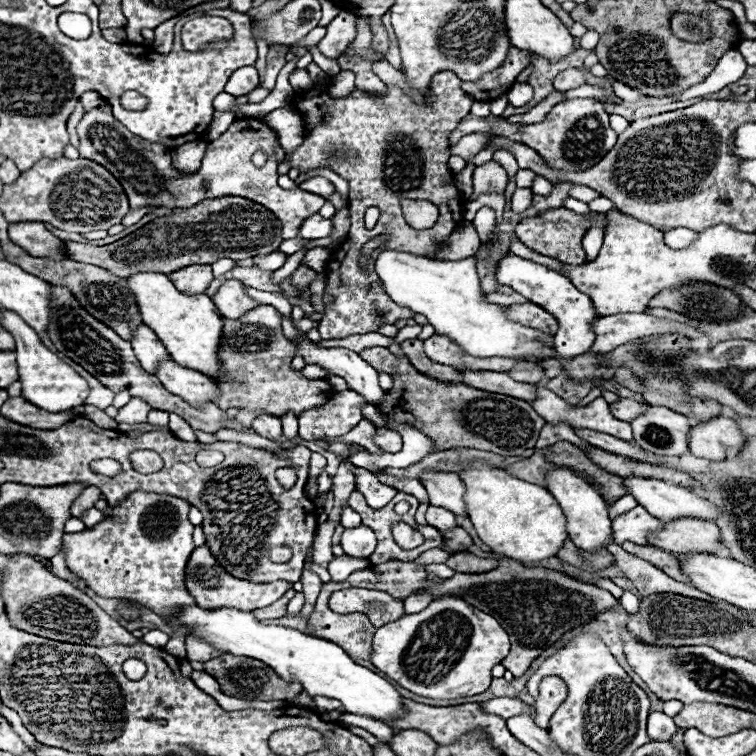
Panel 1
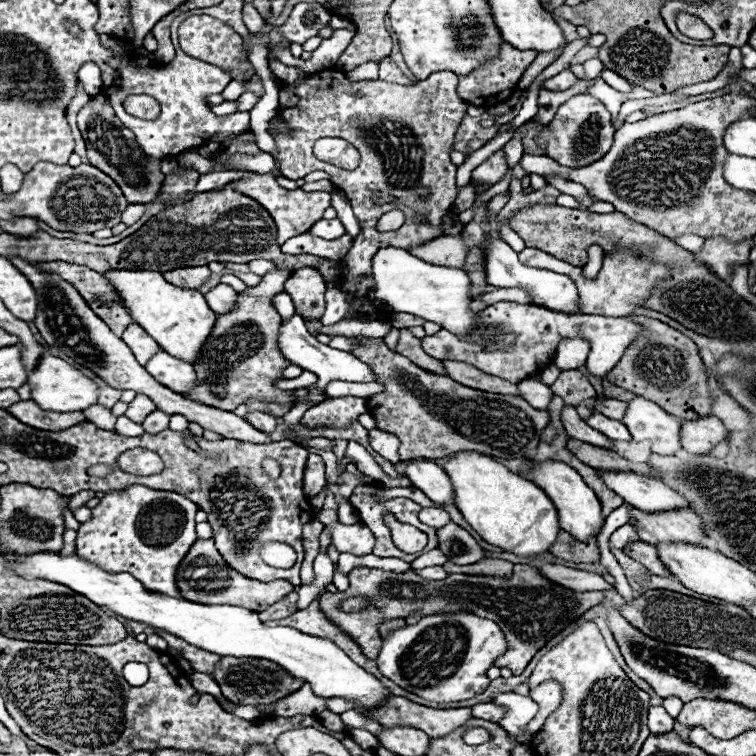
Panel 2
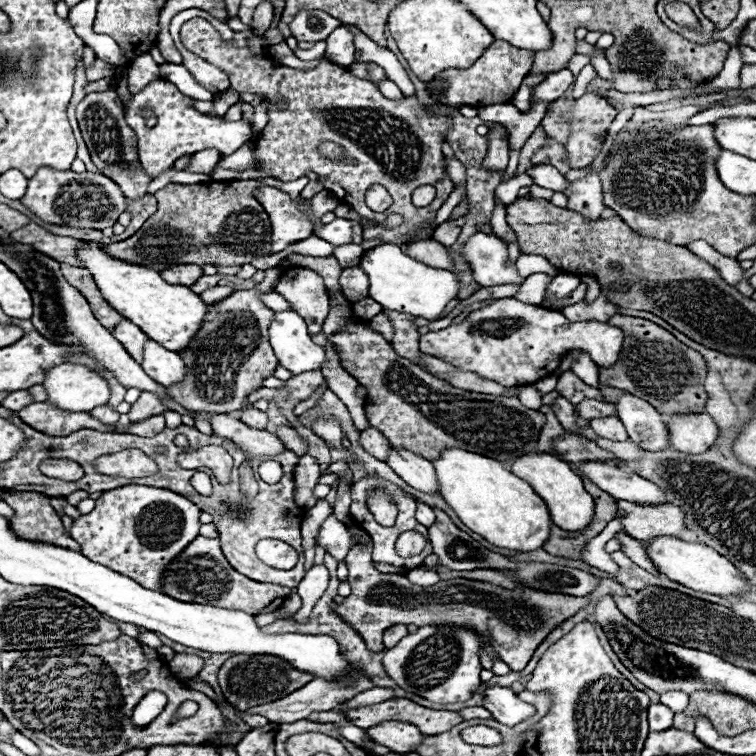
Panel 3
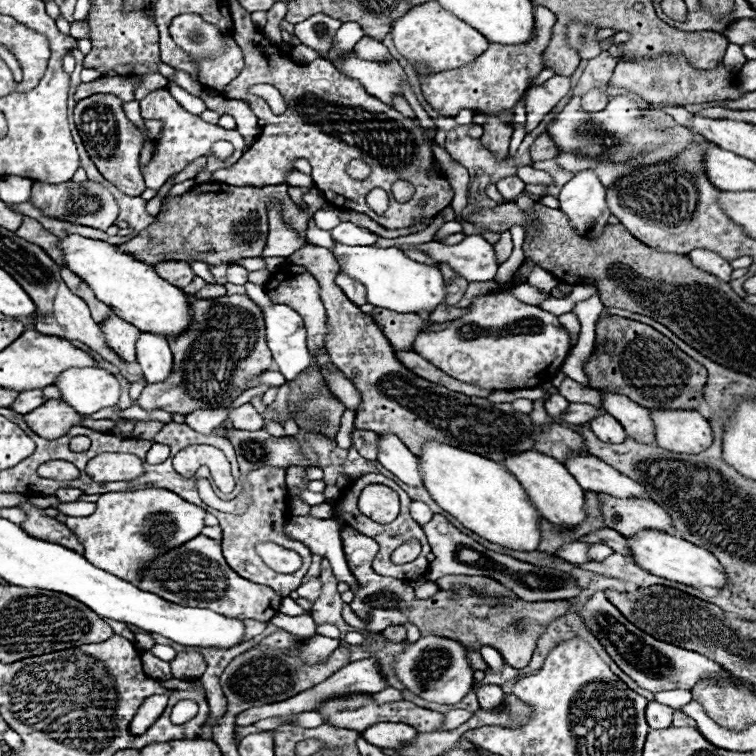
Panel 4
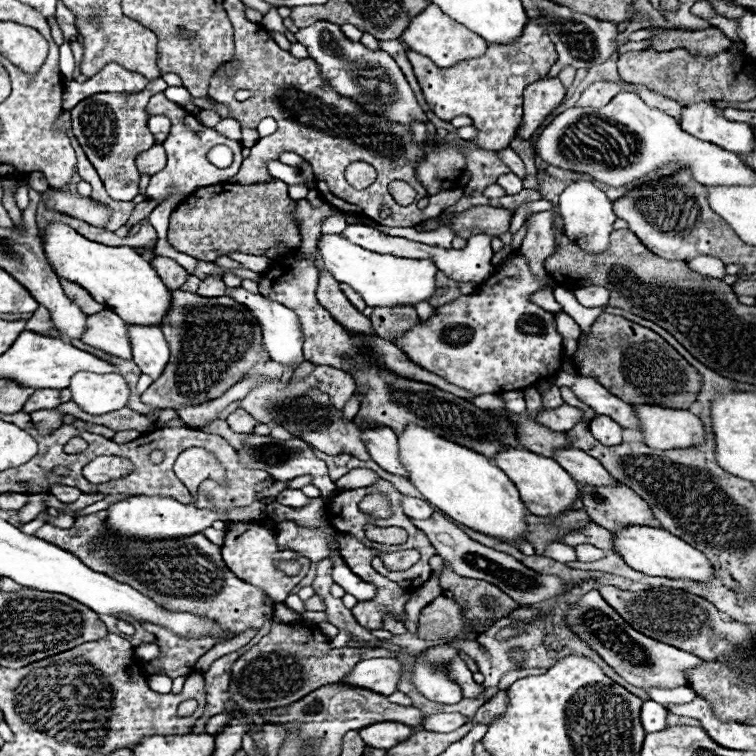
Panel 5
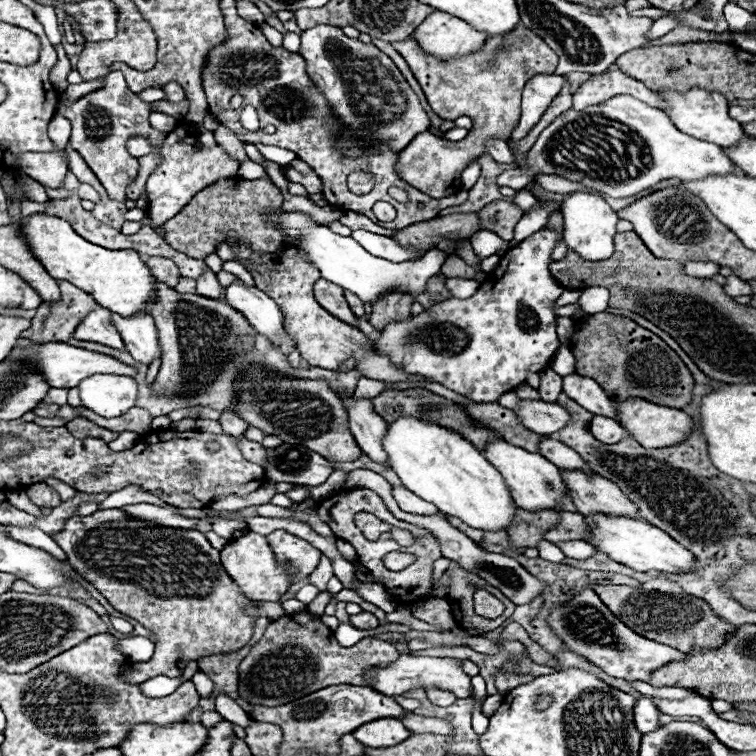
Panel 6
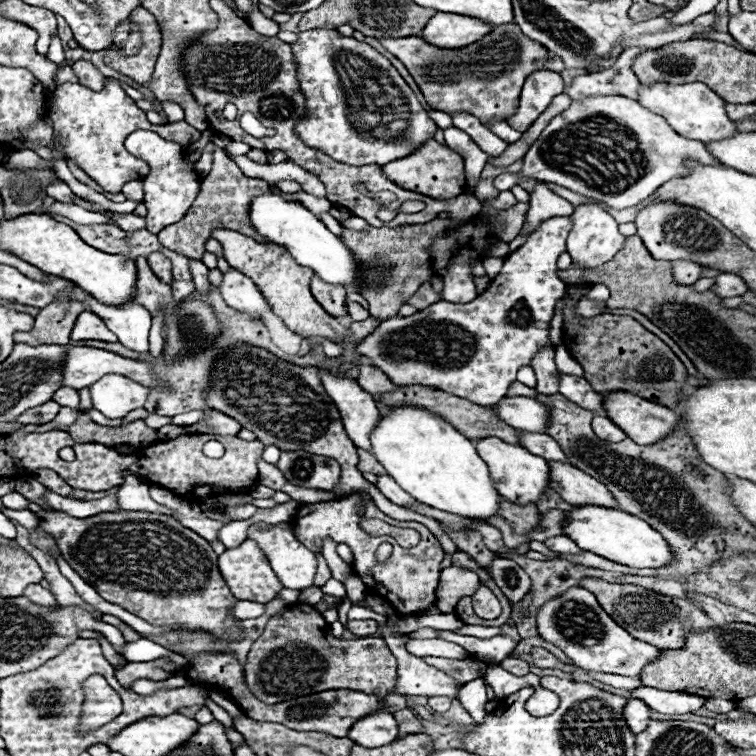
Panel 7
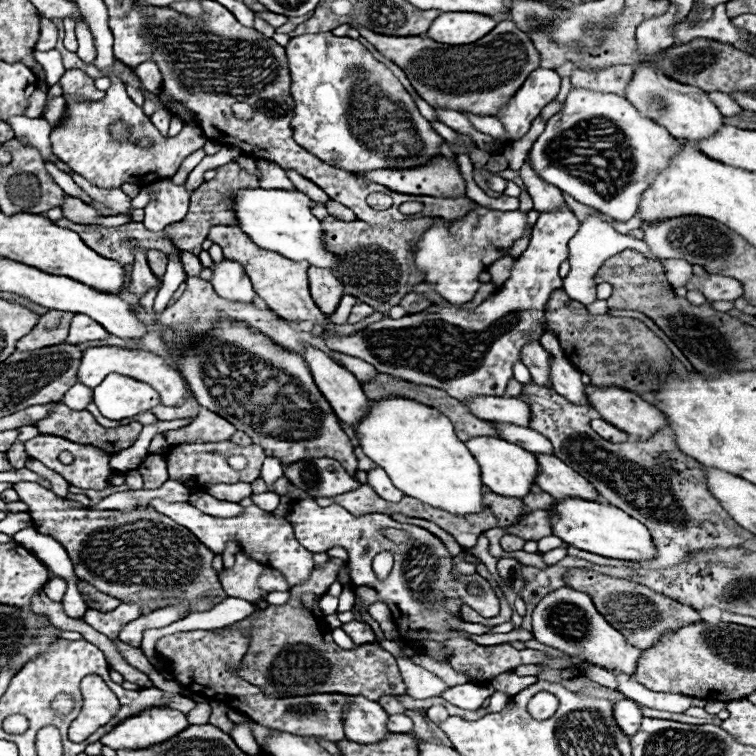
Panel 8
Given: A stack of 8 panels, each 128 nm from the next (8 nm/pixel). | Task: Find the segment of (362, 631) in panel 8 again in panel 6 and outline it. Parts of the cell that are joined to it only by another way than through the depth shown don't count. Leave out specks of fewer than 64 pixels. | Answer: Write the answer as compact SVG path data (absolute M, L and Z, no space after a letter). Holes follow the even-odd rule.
M360 612L356 616L350 616L350 624L356 628L364 628L364 630L372 630L378 628L378 618L370 612Z

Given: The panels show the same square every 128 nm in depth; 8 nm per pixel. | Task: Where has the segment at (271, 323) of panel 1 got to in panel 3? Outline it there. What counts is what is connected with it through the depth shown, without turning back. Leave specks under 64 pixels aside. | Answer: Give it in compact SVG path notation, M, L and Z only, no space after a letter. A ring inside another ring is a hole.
M270 268L266 270L266 278L252 290L238 290L208 306L204 326L180 352L186 364L184 380L166 388L172 400L184 404L190 412L234 412L244 406L250 392L262 386L264 378L274 374L278 360L268 344L268 326L274 320L274 312L260 302L260 294L272 292L280 274L280 268Z

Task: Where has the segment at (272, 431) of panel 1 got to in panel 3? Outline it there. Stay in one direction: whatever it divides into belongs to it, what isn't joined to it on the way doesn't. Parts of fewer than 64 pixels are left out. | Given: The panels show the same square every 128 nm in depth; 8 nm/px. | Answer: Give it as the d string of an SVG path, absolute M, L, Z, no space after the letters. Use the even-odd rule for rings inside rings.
M250 404L246 406L246 410L237 410L230 412L228 415L240 420L240 422L244 422L244 424L248 424L250 428L256 428L256 430L264 430L266 424L268 424L266 414L260 412L260 410L256 410L256 408L252 408Z

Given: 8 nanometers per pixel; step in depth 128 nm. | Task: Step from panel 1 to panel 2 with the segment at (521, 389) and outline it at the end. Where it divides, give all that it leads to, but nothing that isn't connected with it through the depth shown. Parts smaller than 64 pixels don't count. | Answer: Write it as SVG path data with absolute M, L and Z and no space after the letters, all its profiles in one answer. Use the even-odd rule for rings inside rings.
M444 360L442 364L446 368L446 376L450 376L452 380L456 380L458 384L464 384L468 388L486 390L486 392L494 392L494 394L518 394L516 384L510 384L508 380L484 374L470 364L454 362L454 360Z

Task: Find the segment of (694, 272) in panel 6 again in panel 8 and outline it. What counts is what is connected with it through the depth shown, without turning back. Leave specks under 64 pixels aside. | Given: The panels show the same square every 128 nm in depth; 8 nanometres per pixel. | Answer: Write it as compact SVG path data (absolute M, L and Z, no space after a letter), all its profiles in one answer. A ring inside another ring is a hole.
M670 258L670 260L660 260L664 264L666 270L666 278L674 288L680 288L688 282L688 278L692 276L692 264L688 264L686 260L678 260L678 258Z

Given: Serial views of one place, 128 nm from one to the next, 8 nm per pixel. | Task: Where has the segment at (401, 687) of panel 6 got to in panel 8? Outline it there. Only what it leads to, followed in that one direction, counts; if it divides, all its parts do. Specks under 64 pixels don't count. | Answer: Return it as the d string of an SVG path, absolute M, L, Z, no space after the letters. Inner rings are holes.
M396 658L396 660L408 688L406 694L410 694L412 698L418 698L418 700L434 698L434 696L440 696L448 688L438 676L424 670L422 666L416 666L410 658Z

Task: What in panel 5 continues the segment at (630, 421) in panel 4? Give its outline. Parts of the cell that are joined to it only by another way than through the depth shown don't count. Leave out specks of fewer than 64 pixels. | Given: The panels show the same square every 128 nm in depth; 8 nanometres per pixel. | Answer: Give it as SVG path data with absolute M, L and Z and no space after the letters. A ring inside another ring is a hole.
M558 372L556 374L556 384L558 386L568 386L596 414L610 416L622 428L636 428L638 430L638 420L636 420L636 414L632 412L632 406L622 402L620 398L612 396L596 380L584 378L584 376L578 376L578 374L570 374L570 372Z

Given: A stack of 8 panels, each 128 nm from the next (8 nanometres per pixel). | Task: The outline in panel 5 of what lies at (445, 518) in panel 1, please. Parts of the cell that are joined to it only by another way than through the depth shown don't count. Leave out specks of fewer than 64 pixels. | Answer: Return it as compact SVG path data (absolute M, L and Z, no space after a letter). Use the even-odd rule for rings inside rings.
M404 496L402 508L410 518L420 518L420 520L426 520L434 514L434 506L430 506L426 500L412 498L412 496Z

